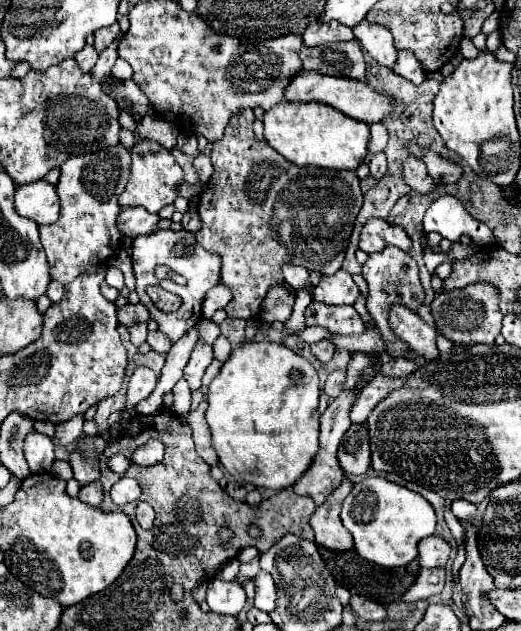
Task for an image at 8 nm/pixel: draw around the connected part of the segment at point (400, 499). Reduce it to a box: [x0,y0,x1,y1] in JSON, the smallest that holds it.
[341,476,435,568]

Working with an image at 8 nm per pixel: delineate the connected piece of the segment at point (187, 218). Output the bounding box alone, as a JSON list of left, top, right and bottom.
[181,210,201,232]

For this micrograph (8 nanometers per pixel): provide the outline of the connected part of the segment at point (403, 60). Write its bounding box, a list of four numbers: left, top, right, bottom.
[393,50,425,86]

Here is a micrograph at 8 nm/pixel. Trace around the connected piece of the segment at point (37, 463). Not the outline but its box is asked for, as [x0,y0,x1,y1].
[25,432,55,474]

